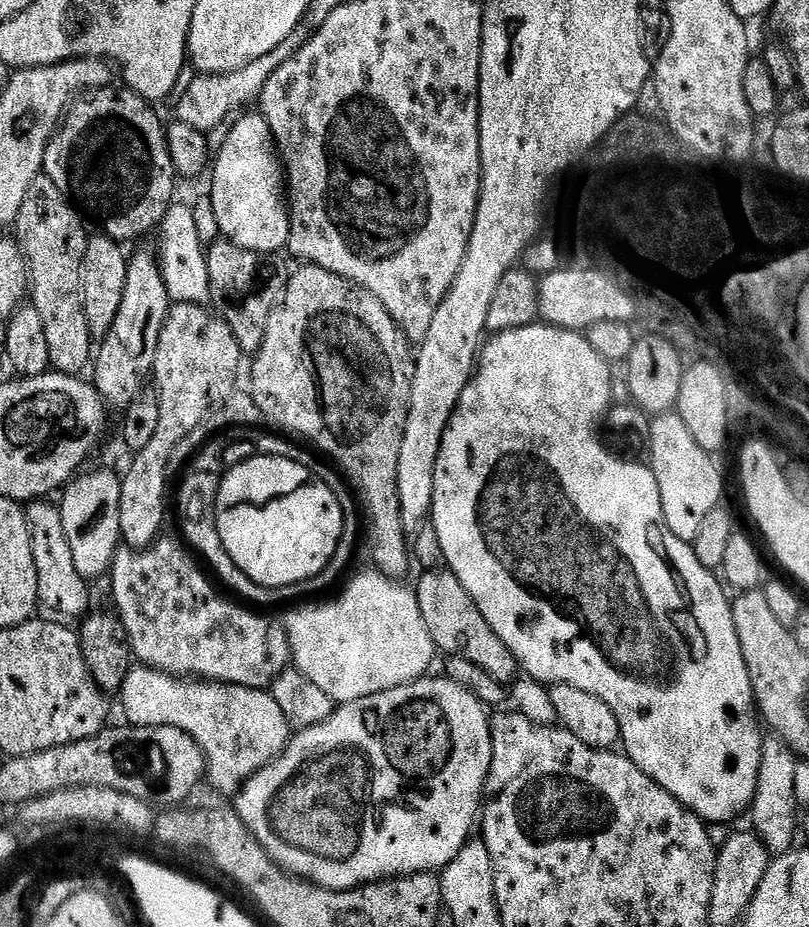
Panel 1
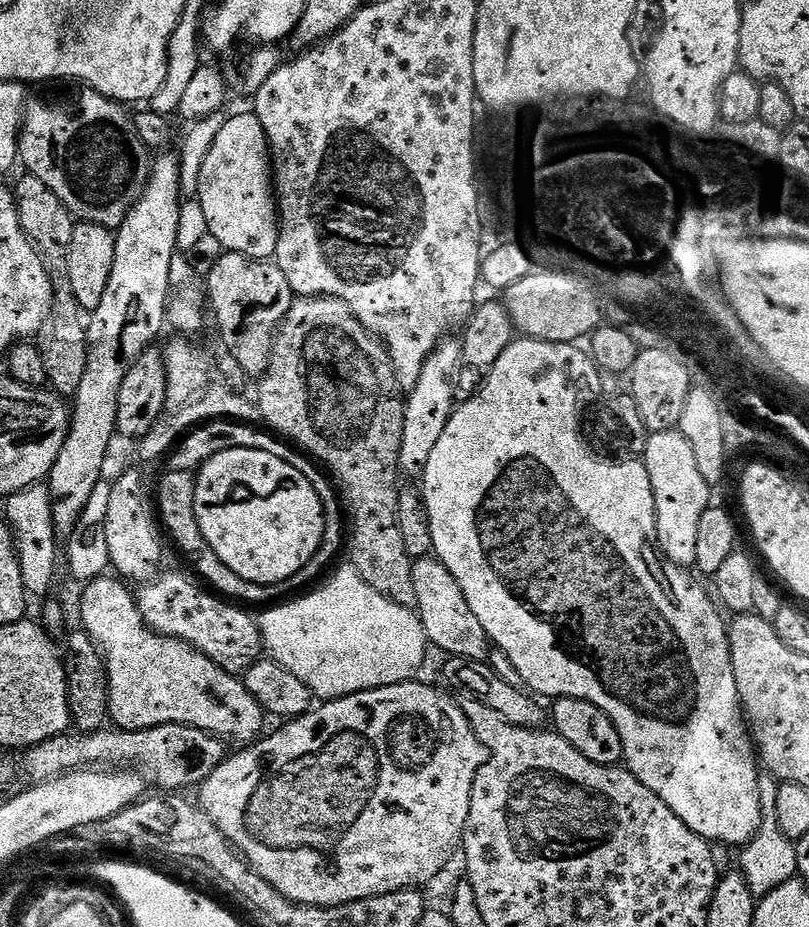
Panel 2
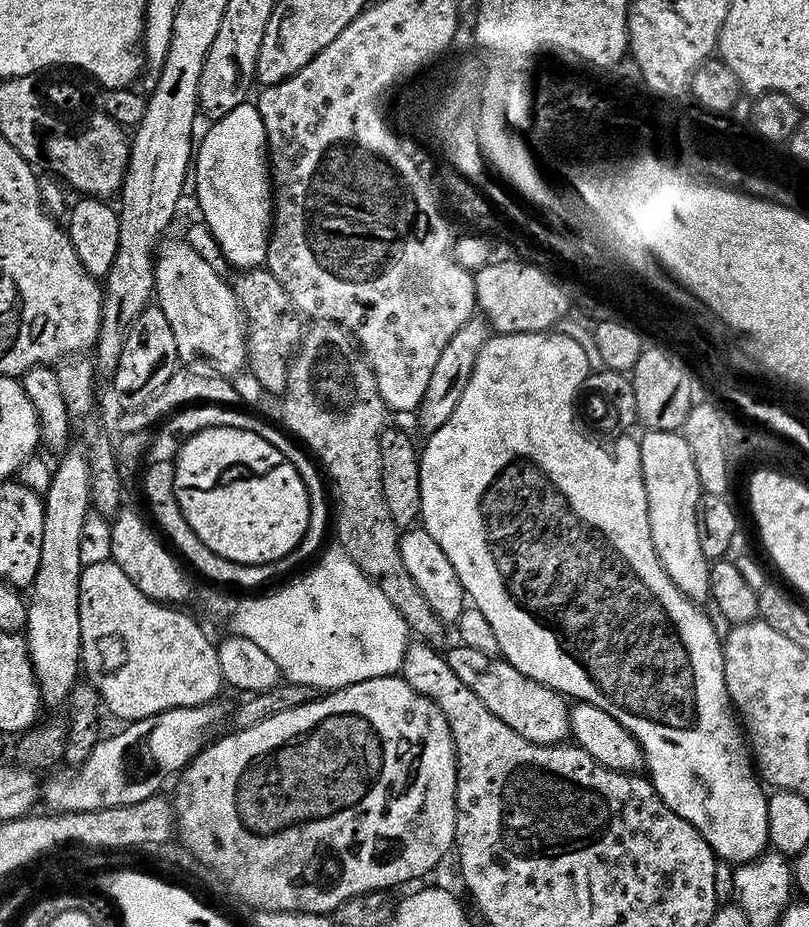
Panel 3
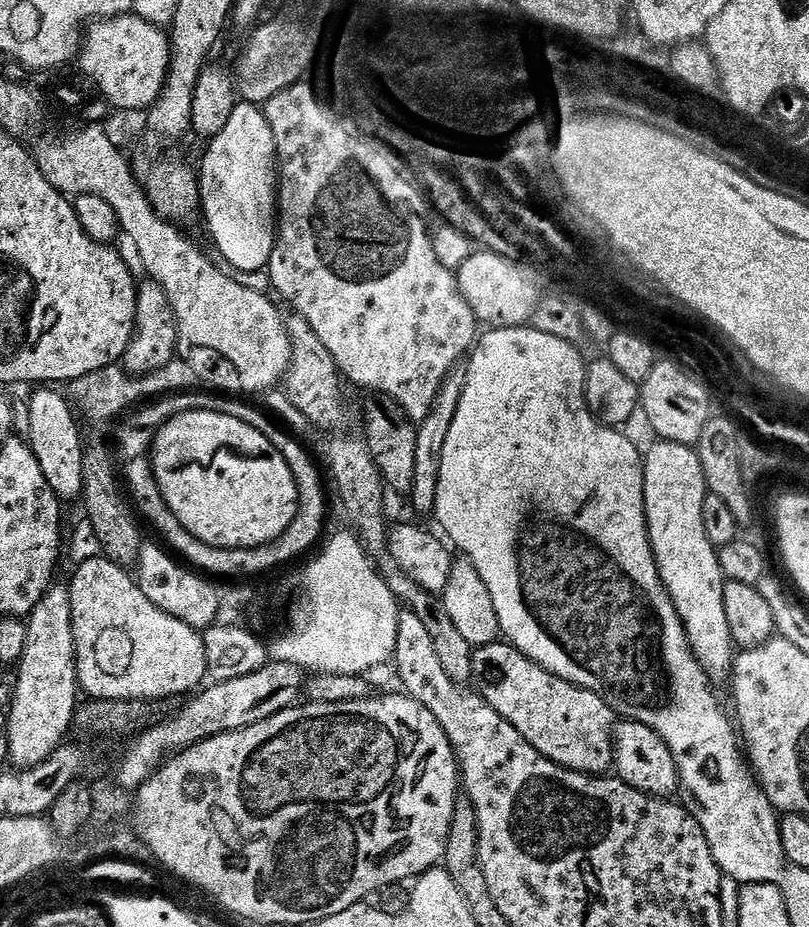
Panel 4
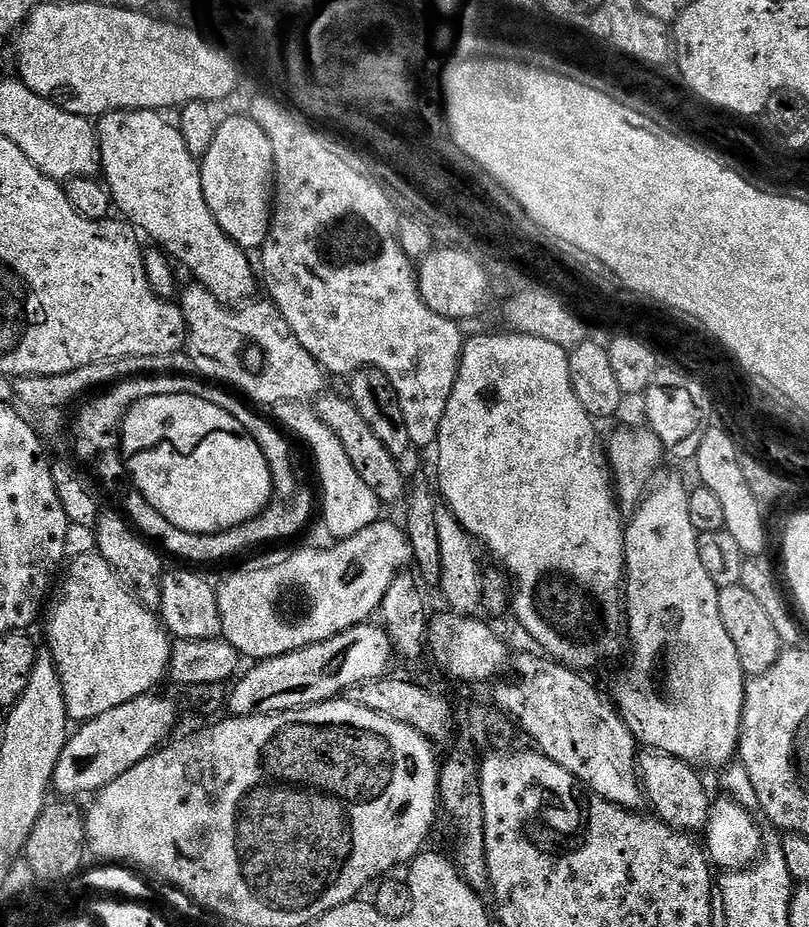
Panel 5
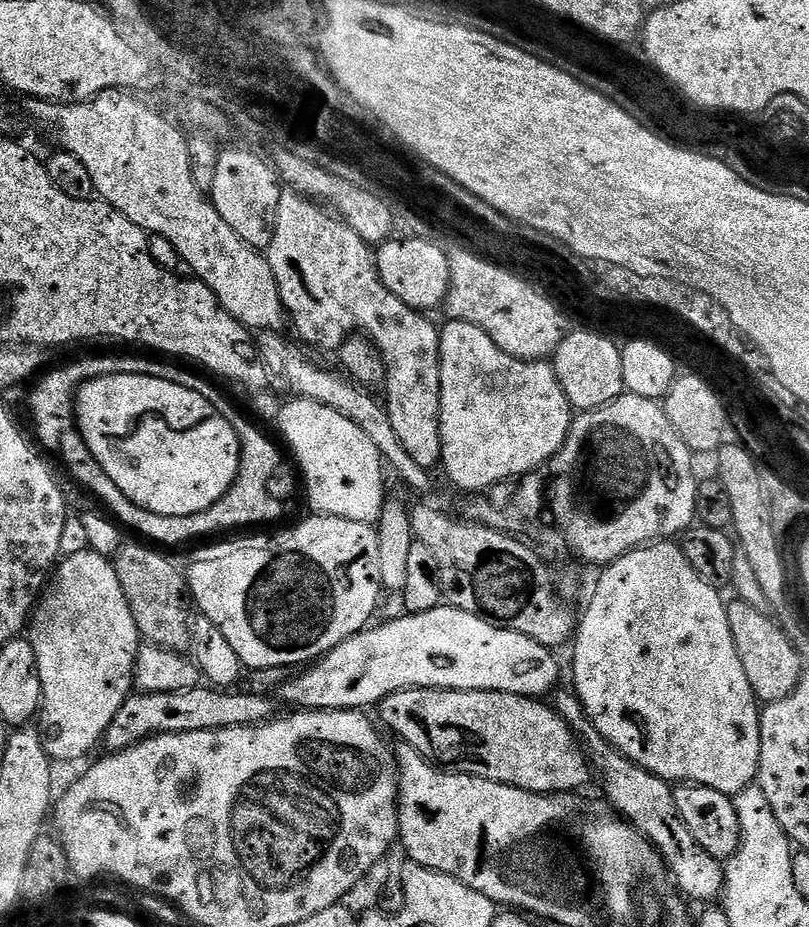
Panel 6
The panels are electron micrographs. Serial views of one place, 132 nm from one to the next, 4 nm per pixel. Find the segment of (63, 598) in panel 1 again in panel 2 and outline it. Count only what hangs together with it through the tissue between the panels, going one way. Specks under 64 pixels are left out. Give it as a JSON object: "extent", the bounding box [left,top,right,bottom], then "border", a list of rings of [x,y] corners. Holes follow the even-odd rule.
{"extent":[4,482,62,597],"border":[[[46,482],[32,484],[7,497],[4,502],[6,504],[5,517],[12,525],[17,539],[17,555],[20,558],[23,584],[35,597],[42,596],[51,590],[58,568],[62,566],[62,546],[54,526],[53,502],[51,485]]]}

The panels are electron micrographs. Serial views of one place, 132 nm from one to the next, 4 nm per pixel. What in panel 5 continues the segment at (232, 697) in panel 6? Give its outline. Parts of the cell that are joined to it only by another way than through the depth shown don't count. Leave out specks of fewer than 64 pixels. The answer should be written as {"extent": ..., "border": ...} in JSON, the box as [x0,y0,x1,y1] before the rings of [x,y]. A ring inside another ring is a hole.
{"extent":[52,695,180,798],"border":[[[156,695],[139,696],[122,706],[114,706],[114,710],[106,710],[106,714],[98,714],[98,718],[83,721],[77,727],[80,729],[77,732],[75,729],[69,735],[52,779],[55,795],[56,792],[60,795],[57,797],[76,798],[72,796],[99,792],[126,774],[126,770],[138,766],[138,762],[151,756],[173,735],[171,732],[176,728],[180,712],[174,701]]]}

